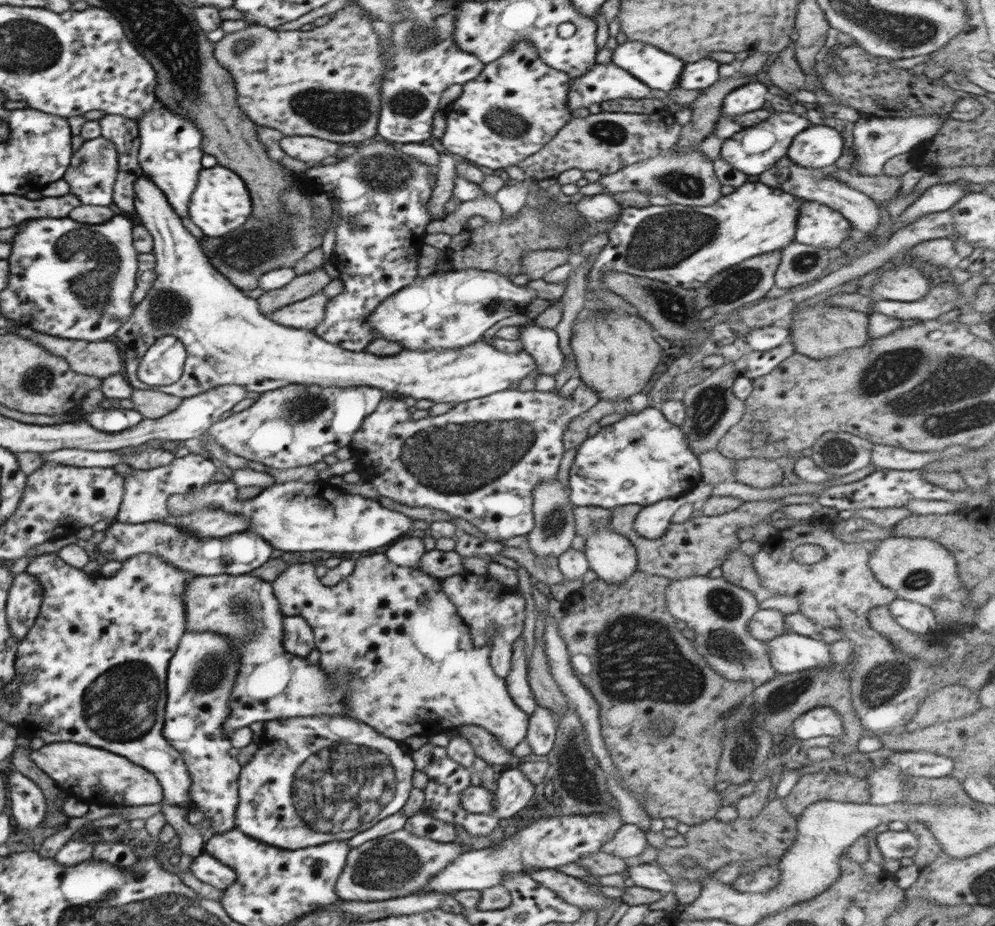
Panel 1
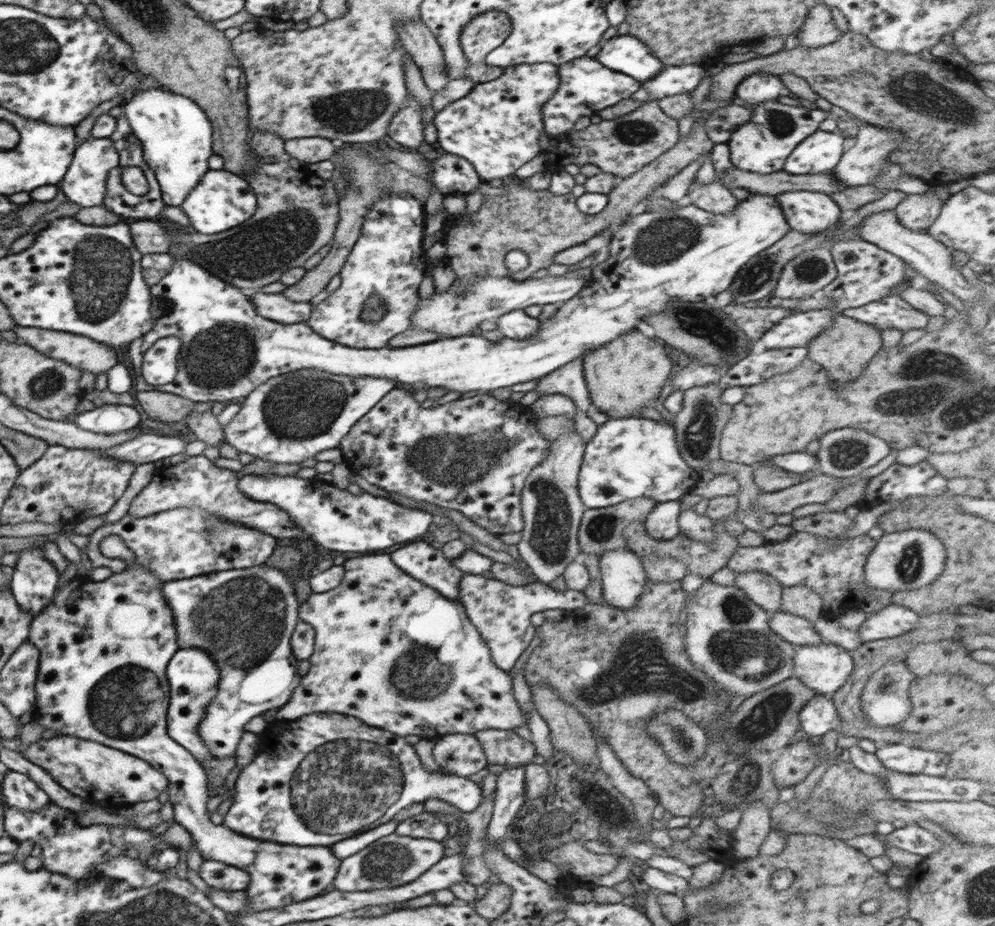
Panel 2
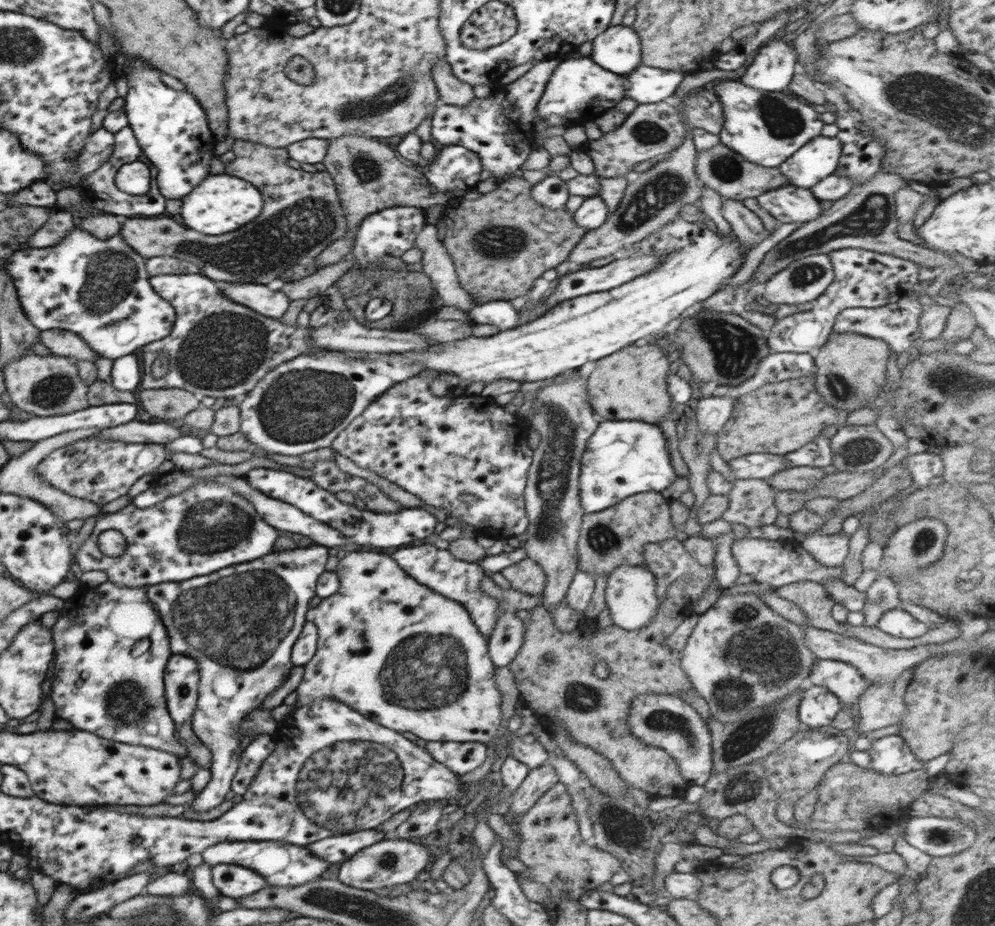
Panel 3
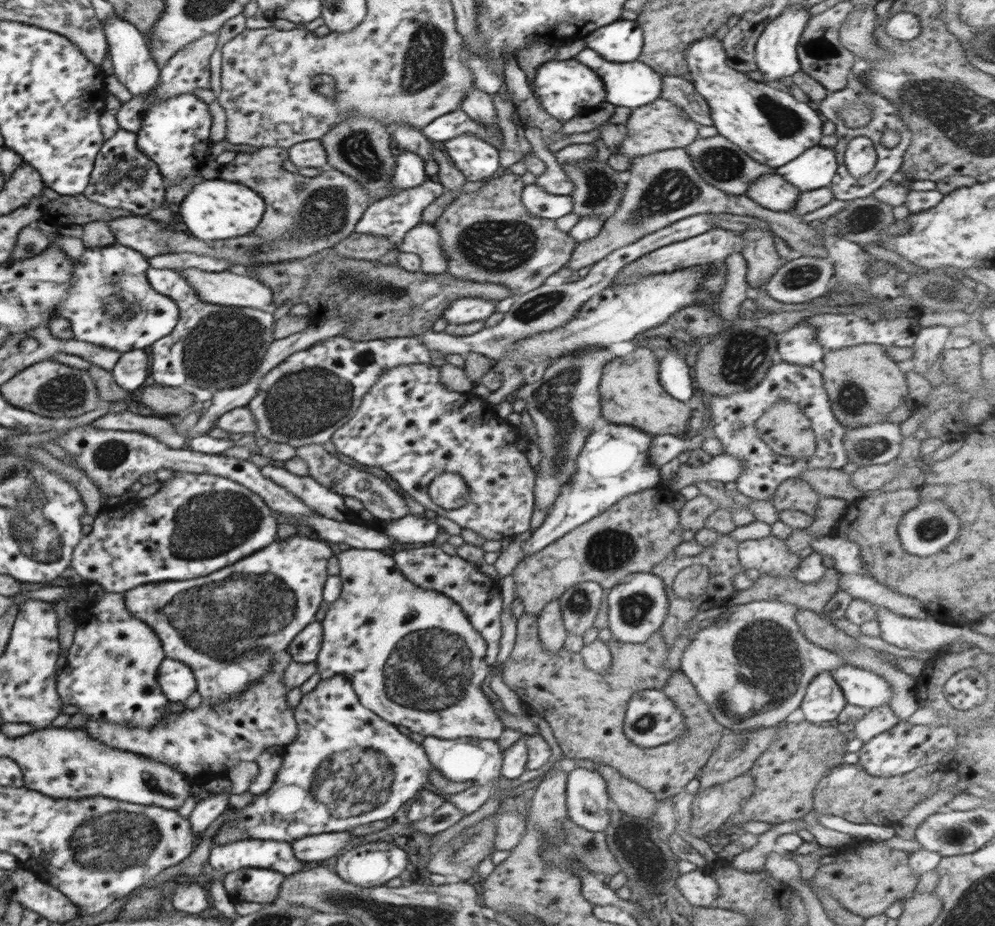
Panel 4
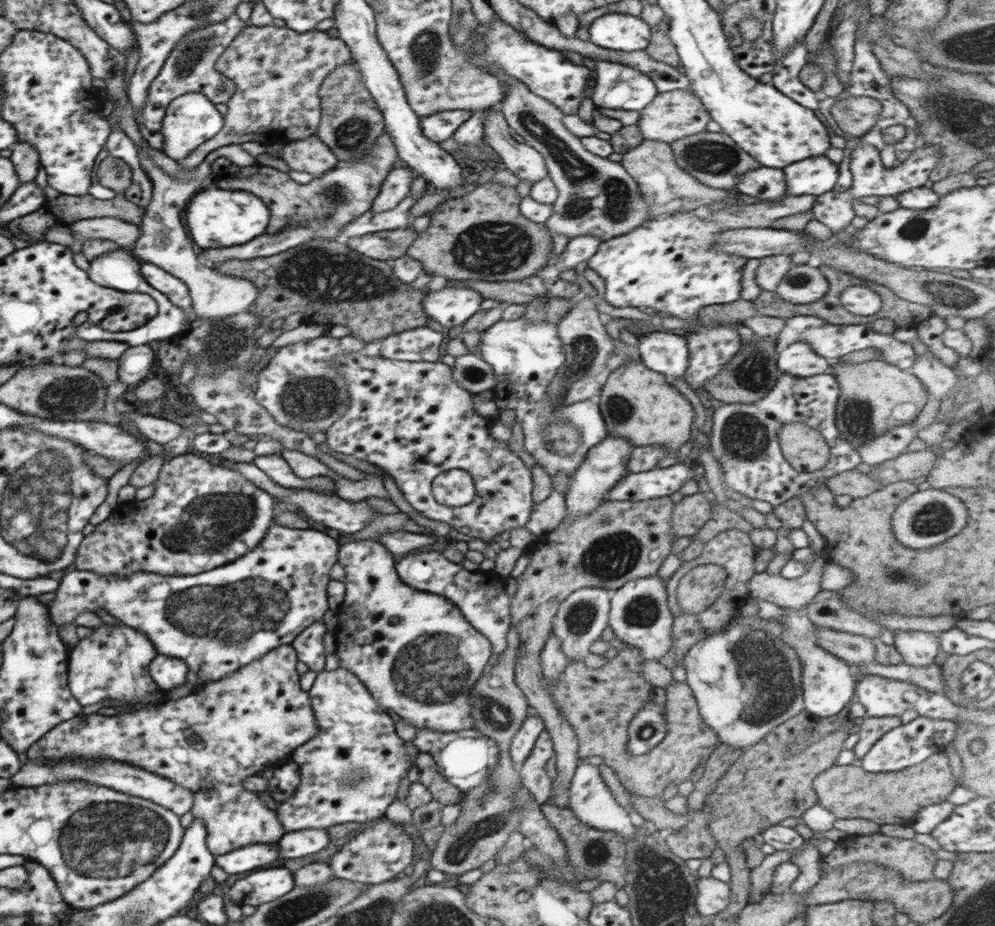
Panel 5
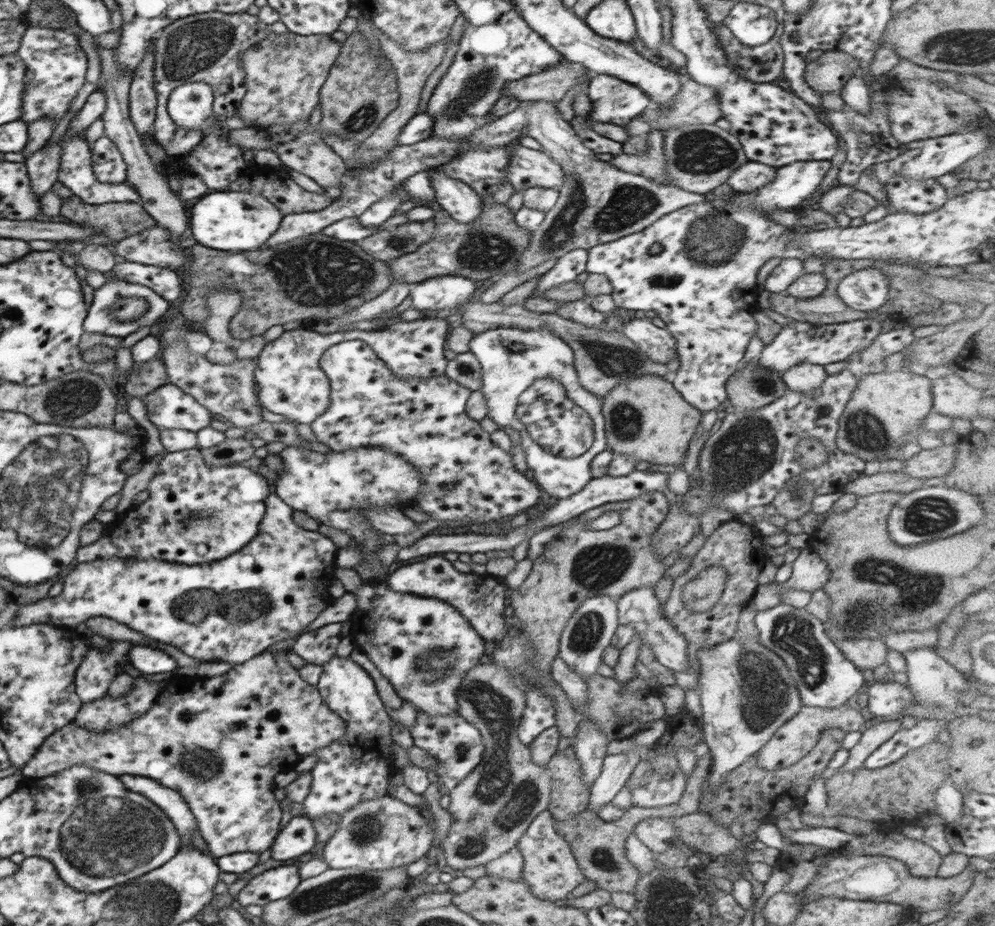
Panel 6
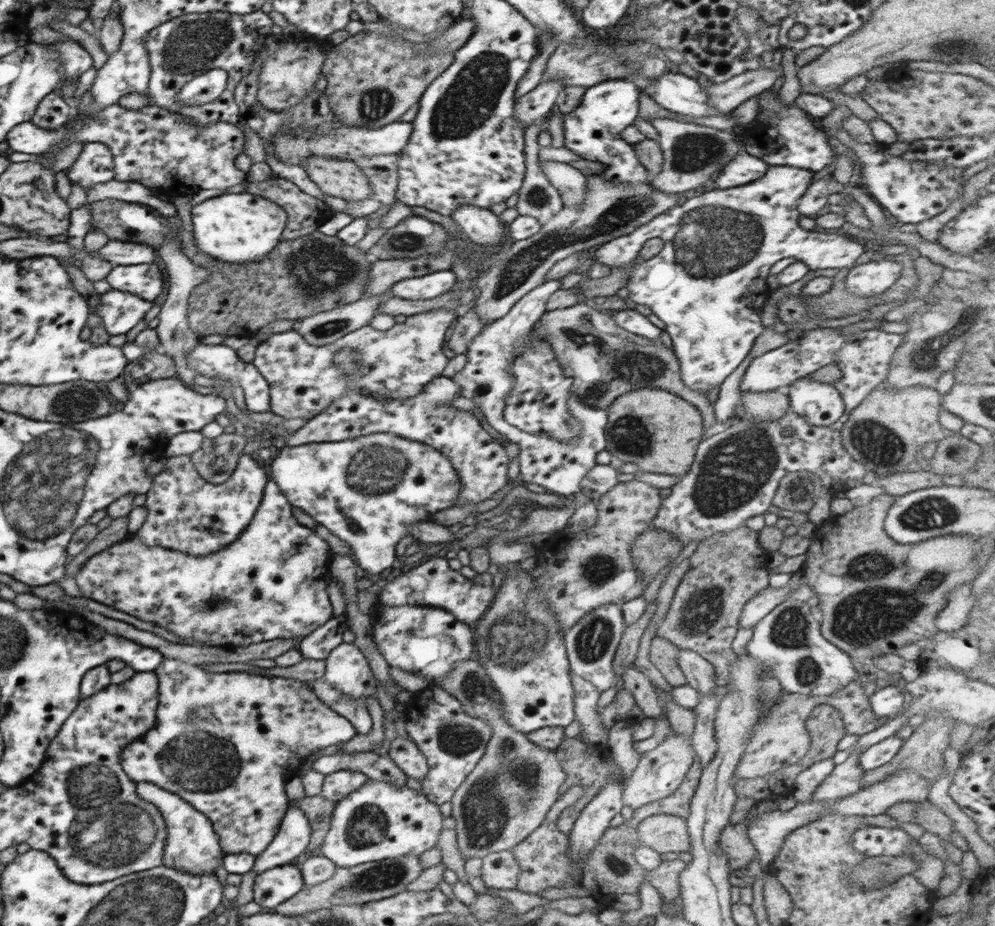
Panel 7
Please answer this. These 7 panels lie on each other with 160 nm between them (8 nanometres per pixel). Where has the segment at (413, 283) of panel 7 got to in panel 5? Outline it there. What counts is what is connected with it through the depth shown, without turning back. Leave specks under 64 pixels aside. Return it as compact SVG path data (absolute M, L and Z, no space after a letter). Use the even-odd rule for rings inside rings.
M462 285L446 286L442 290L428 290L423 300L428 316L447 329L462 326L480 310L483 297L476 291Z

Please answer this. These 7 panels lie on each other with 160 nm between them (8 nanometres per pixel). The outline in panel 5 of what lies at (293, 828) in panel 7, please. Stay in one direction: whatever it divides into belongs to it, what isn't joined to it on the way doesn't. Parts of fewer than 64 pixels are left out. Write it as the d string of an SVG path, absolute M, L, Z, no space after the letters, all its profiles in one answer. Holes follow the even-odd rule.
M306 829L285 833L276 844L281 858L302 858L324 850L331 841L326 829Z

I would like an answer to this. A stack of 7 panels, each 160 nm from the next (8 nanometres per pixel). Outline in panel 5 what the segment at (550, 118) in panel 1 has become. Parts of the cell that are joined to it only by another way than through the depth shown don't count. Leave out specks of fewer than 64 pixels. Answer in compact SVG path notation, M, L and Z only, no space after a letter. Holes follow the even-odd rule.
M446 110L435 112L430 116L420 117L422 132L426 138L434 142L442 142L455 134L456 129L472 115L469 110Z

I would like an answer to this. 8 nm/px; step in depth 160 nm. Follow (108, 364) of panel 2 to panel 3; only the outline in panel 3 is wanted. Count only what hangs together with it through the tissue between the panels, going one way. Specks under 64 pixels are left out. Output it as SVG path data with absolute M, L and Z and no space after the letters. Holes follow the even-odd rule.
M43 330L39 341L55 357L68 357L74 361L83 360L94 363L99 356L81 336L67 330Z

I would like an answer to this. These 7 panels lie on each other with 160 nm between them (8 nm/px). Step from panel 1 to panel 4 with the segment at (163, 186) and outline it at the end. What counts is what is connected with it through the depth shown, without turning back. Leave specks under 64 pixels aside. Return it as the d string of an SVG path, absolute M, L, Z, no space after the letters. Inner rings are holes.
M114 13L103 25L114 67L113 76L128 88L132 96L147 96L159 82L161 66L151 55L143 34L131 22L118 18ZM192 93L156 101L141 118L141 127L137 132L137 147L152 162L158 165L163 176L165 188L180 184L192 172L203 168L209 160L208 148L212 117L208 104Z

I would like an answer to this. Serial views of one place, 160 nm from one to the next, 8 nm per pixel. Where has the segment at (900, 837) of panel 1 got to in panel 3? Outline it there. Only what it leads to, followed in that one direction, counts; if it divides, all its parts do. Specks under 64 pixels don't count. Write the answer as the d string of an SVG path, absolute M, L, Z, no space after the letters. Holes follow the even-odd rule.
M912 817L904 839L914 848L933 855L962 852L976 842L978 830L954 818Z

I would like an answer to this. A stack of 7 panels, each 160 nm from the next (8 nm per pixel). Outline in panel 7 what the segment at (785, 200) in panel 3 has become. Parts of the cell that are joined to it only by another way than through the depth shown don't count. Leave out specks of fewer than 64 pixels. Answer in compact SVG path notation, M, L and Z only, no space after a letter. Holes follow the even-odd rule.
M746 150L735 156L716 176L712 182L716 184L716 189L727 189L754 182L756 178L762 178L768 164L762 160L756 160L754 156L746 154Z

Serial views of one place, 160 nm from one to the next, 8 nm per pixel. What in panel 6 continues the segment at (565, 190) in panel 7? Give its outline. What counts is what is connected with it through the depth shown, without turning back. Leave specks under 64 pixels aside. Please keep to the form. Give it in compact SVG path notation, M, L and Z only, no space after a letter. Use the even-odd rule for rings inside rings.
M517 142L510 146L511 159L506 172L507 180L514 191L522 192L533 186L555 188L559 191L563 187L562 167L549 154L543 150L526 148Z

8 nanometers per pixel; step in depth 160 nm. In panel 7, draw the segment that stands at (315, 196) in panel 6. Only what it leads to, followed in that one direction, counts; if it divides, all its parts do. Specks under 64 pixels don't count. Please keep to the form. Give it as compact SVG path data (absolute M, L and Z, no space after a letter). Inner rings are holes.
M277 176L263 182L247 182L240 189L275 202L287 213L288 224L282 234L284 241L312 234L330 214L329 208L320 199L311 197L291 181Z

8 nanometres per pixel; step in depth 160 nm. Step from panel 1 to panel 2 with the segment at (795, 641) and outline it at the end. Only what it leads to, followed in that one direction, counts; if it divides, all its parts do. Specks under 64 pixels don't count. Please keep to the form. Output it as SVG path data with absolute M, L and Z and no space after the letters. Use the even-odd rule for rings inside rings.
M833 643L797 645L793 674L807 688L832 696L838 692L854 670L850 652Z

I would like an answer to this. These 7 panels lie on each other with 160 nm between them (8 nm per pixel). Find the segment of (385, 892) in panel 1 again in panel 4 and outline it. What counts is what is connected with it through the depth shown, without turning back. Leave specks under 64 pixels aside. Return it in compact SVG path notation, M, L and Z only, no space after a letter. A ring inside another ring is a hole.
M388 838L386 842L370 842L342 854L336 860L335 873L350 884L372 888L399 877L408 863L406 851Z

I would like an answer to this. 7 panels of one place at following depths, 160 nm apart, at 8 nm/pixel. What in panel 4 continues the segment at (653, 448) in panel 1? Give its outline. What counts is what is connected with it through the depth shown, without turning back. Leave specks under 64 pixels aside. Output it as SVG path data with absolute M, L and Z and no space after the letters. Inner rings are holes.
M612 423L592 431L578 455L576 472L561 488L560 496L546 520L524 541L523 552L531 555L542 550L568 531L617 504L625 496L657 488L661 482L659 467L649 460L653 437L639 428Z

